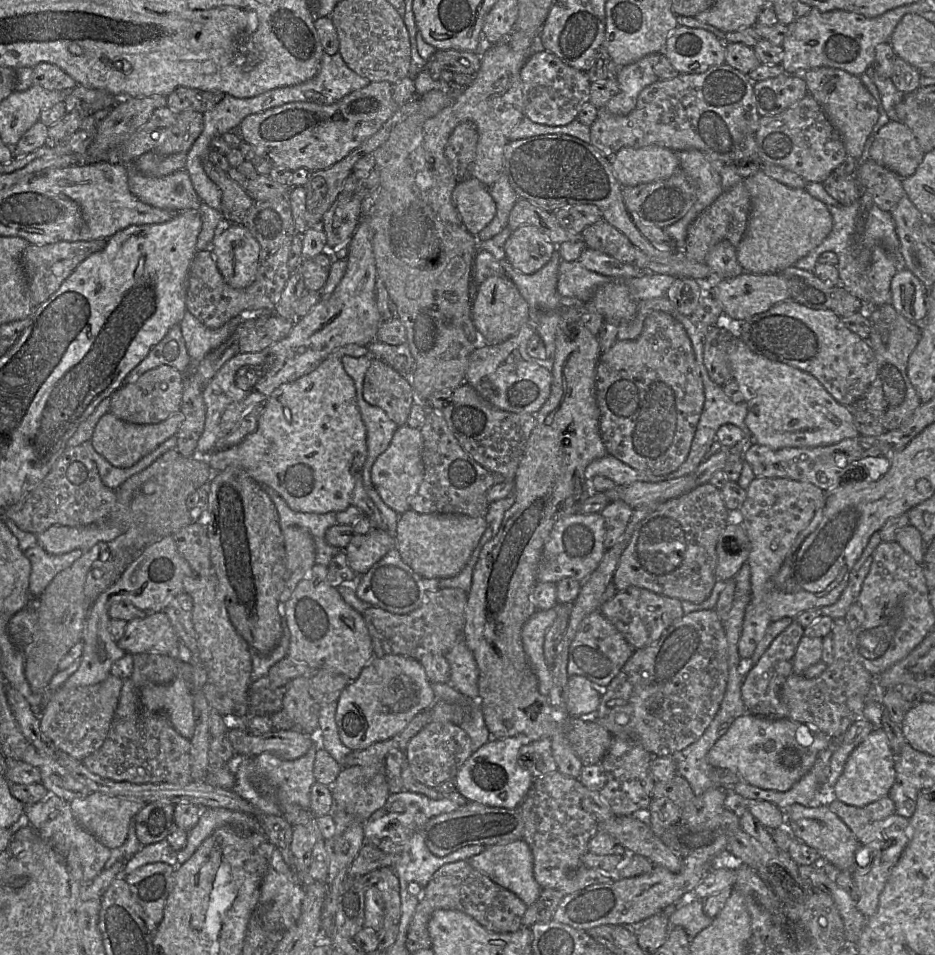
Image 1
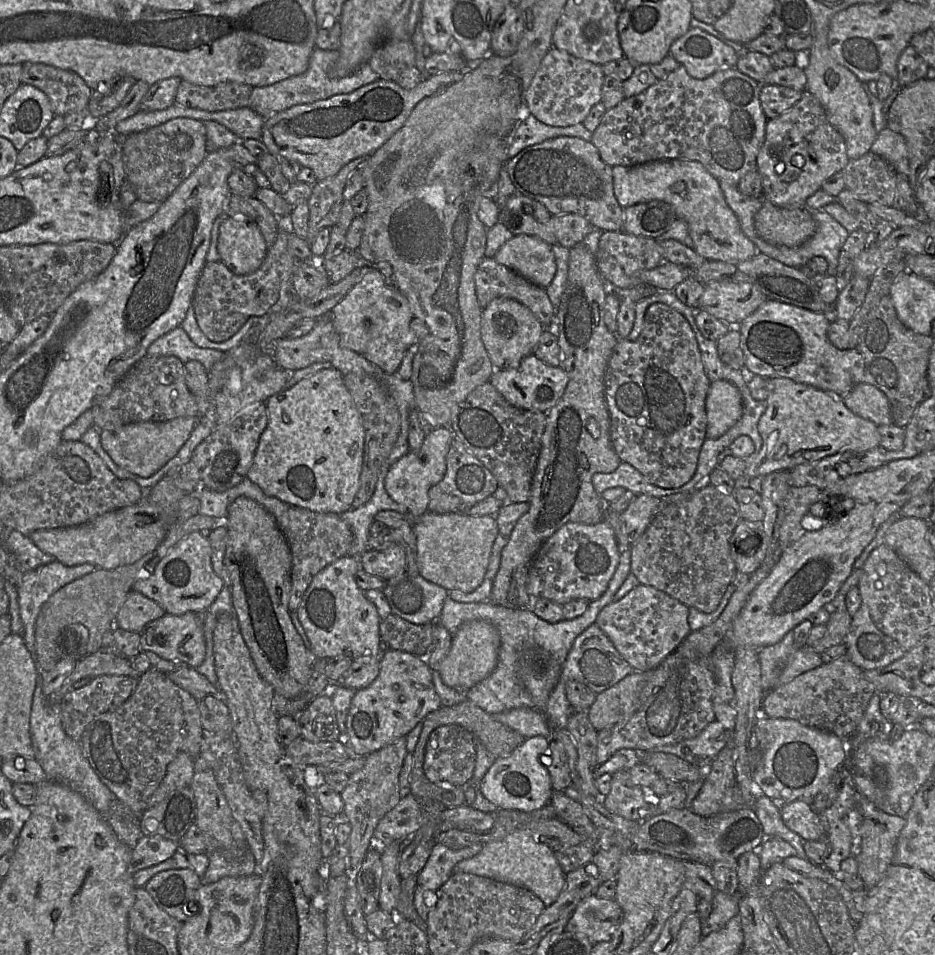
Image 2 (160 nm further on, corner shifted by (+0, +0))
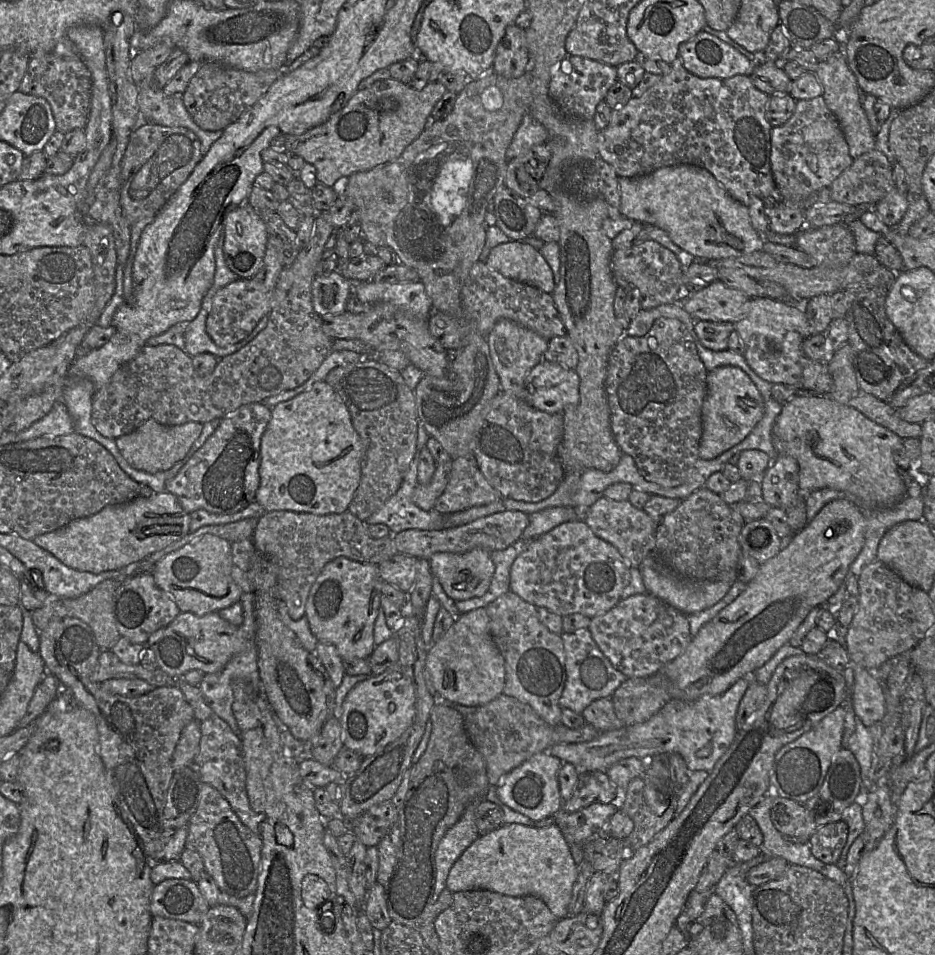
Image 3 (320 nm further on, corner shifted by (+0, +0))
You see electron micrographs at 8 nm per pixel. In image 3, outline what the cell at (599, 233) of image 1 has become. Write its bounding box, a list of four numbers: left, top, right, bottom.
[611,240,685,310]

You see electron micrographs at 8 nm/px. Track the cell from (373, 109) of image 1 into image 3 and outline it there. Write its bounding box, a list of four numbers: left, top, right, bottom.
[283,77,446,194]

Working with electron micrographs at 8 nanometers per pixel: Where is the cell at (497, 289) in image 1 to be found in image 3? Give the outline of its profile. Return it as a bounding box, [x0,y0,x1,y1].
[486,319,548,400]

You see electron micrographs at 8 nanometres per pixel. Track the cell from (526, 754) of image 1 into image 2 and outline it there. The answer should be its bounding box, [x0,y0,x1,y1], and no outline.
[540,740,572,791]

